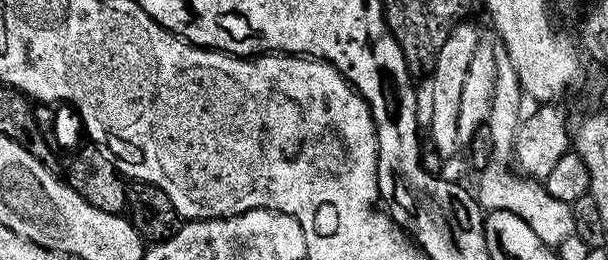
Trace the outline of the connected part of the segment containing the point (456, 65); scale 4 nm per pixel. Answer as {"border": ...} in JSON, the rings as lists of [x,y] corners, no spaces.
{"border":[[[460,22],[453,26],[447,40],[444,41],[437,56],[434,59],[434,64],[431,68],[430,78],[433,82],[432,99],[433,111],[431,124],[427,128],[428,133],[431,133],[433,146],[436,152],[443,158],[453,157],[458,148],[461,148],[461,143],[458,138],[458,122],[459,109],[461,107],[461,95],[465,85],[465,78],[471,65],[471,60],[480,45],[478,30],[468,22]]]}

